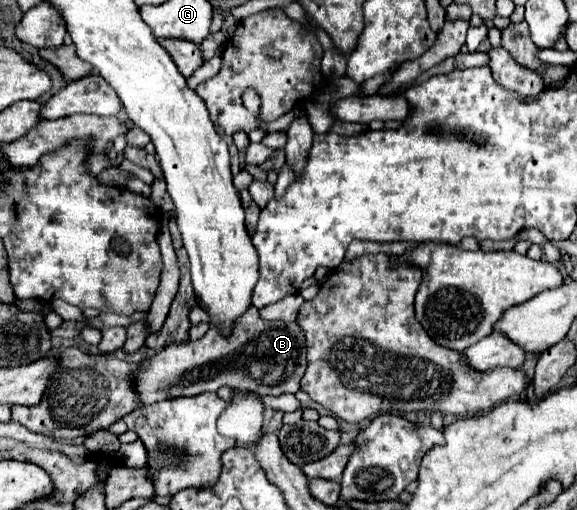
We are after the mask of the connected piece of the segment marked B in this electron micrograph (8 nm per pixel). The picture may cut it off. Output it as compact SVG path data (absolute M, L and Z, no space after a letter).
M250 306L232 324L230 334L222 334L218 328L210 328L206 336L196 342L188 340L184 344L170 344L152 358L144 360L142 368L134 374L134 380L144 404L172 396L216 392L220 386L278 396L284 392L298 392L306 368L306 336L300 324L262 320L258 308Z

